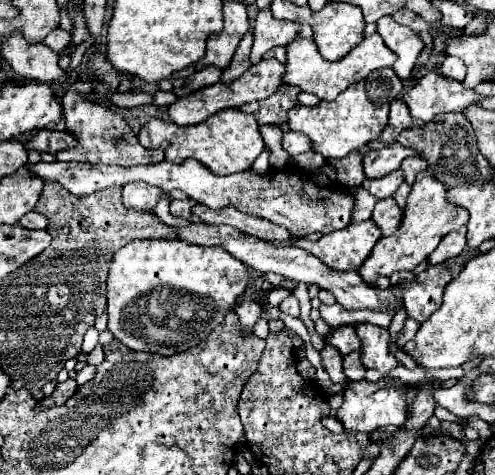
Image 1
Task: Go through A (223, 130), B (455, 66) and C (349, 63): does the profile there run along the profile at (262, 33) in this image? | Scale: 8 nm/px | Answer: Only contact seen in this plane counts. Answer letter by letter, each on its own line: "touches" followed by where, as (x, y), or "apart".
A: apart
B: apart
C: touches (298, 38)

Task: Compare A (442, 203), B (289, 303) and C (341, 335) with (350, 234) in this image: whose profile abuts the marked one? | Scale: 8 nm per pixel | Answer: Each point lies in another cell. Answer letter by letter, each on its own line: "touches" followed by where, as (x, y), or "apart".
A: touches (368, 254)
B: apart
C: apart

